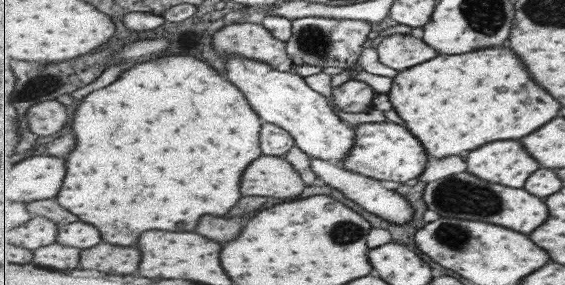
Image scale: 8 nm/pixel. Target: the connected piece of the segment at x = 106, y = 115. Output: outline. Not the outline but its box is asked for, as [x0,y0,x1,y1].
[57,56,264,246]

